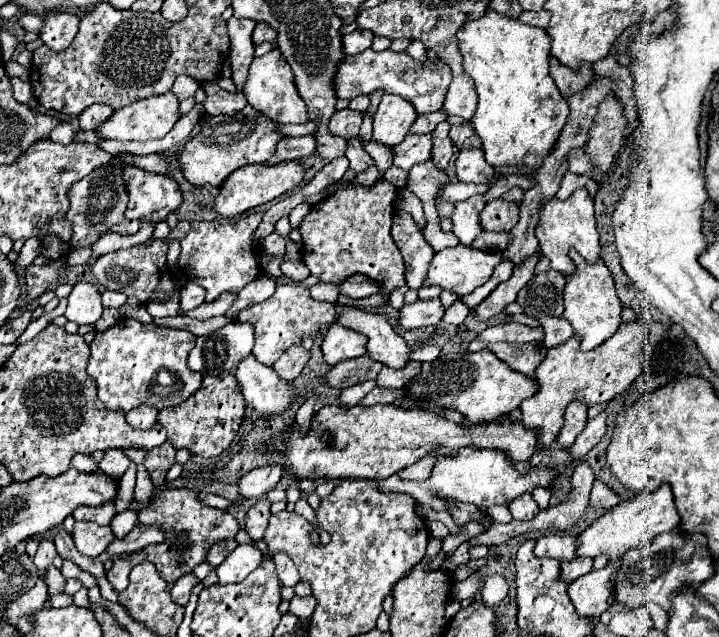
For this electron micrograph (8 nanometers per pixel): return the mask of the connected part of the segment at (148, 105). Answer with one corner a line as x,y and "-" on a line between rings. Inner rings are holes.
168,92
162,96
152,96
146,100
138,100
126,108
114,110
114,114
96,128
96,134
104,140
154,140
154,138
164,138
168,130
178,122
178,98

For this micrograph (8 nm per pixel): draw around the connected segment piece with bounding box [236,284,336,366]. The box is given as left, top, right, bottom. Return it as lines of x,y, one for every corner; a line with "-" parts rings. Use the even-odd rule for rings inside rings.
278,284
276,292
268,300
240,310
236,320
248,322
254,326
256,344
254,344
252,352
262,364
272,366
282,356
282,352
286,352
294,344
302,344
302,340
306,336
314,338
320,332
326,334
330,324
334,322
334,318
336,318
334,304
316,302
314,298
310,298
308,288
304,288
300,284

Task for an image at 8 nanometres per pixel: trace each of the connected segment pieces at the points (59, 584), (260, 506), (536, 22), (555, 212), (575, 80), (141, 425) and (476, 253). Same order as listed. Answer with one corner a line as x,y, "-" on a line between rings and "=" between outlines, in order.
52,566
52,568
48,568
48,572
46,572
46,584
48,584
50,596
56,596
56,594
62,594
62,592
64,592
66,578
62,576
62,572
60,572
56,566
=
260,498
246,514
246,532
252,540
262,540
262,534
268,526
270,518
270,502
266,498
=
538,10
538,12
522,12
520,14
520,20
524,24
530,24
530,26
538,26
538,28
548,28
550,24
550,12
546,10
=
584,188
574,192
564,202
558,198
552,198
548,204
544,204
544,208
540,210
540,222
536,226
536,238
540,242
540,252
552,262
550,266
564,276
570,276
572,272
576,272
576,264
572,264
572,258
568,256
570,248
576,248
578,254
590,264
602,260
600,240
598,240
598,230
594,220
594,204
=
550,56
550,76
554,78
554,82
560,88
560,92
564,96
570,96
574,92
584,90
592,82
594,72
592,72
592,64
582,62
580,68
574,70
574,68
566,68
554,56
=
138,406
126,414
126,420
136,430
150,430
158,420
158,410
150,406
=
458,244
434,254
430,262
426,286
440,286
454,292
458,298
470,294
492,276
494,266
500,262
498,252
478,250

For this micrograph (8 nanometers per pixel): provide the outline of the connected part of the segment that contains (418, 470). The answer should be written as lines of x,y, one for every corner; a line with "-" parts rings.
424,456
422,460
414,462
412,466
406,466
398,472
398,476
402,480
426,480
432,472
432,466
434,466
434,456

